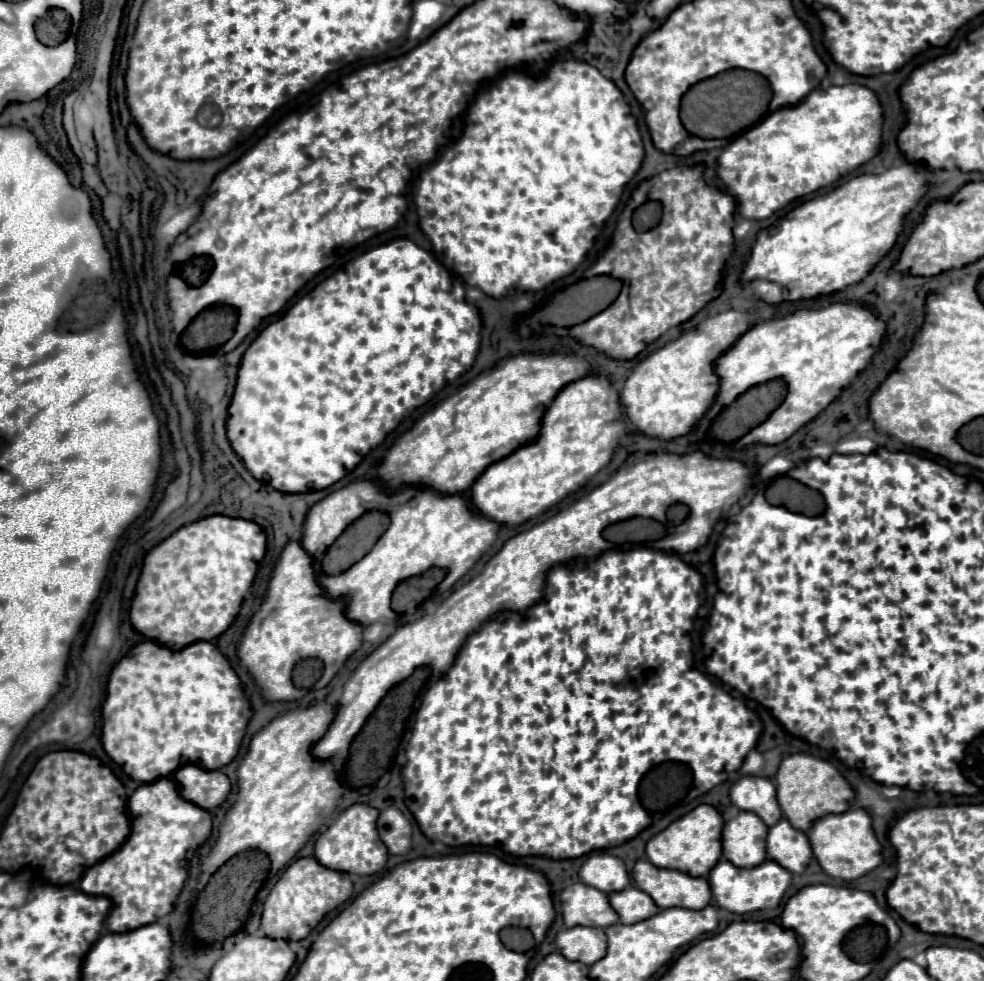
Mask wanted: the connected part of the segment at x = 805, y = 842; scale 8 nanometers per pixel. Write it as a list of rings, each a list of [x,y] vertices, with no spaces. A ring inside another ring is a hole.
[[[781,819],[775,827],[769,829],[767,857],[791,873],[803,873],[813,857],[807,833],[793,829],[787,819]]]

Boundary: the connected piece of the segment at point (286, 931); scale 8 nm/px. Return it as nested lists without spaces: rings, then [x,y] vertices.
[[[301,857],[287,867],[287,871],[275,883],[263,905],[263,935],[287,941],[305,939],[311,933],[311,929],[315,929],[329,911],[345,903],[351,897],[351,893],[353,881],[349,873],[327,869],[315,857]]]

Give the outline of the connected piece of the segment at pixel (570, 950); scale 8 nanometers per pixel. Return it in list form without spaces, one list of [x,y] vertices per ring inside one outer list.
[[[571,927],[559,931],[555,939],[559,951],[569,961],[579,961],[585,965],[593,965],[601,957],[605,957],[607,937],[599,927]]]

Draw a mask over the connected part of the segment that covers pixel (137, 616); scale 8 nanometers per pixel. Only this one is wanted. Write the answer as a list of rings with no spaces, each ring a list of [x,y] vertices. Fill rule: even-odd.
[[[211,515],[195,523],[183,525],[145,557],[145,565],[131,603],[131,623],[137,631],[155,639],[169,649],[183,649],[195,641],[213,641],[235,621],[243,597],[249,591],[259,561],[265,557],[267,537],[263,529],[247,519]]]

